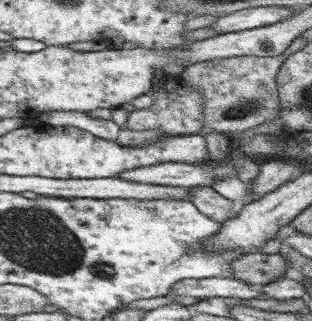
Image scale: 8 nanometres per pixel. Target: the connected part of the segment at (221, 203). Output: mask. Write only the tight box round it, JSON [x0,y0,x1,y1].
[190,186,237,223]

